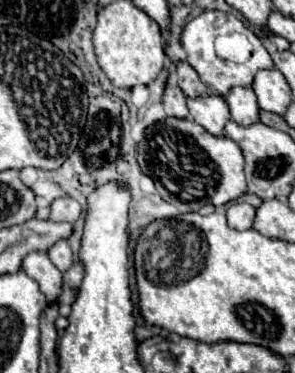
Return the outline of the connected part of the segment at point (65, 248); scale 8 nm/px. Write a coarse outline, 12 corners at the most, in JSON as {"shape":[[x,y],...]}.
{"shape":[[59,239],[49,251],[49,259],[59,271],[73,265],[67,239]]}

